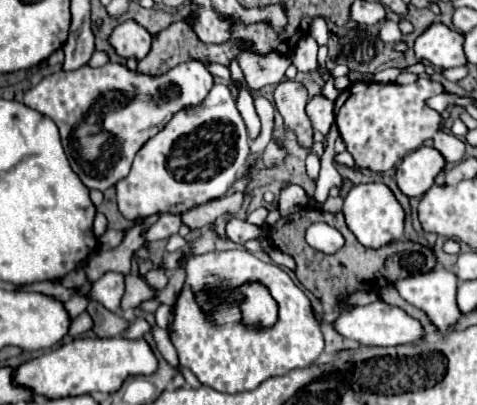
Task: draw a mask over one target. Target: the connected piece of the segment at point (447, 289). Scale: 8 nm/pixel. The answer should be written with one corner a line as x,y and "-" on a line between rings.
437,266
437,270
429,274
419,274
397,282
395,288
401,298
423,310
441,334
453,328
461,318
455,302
457,276
449,268

